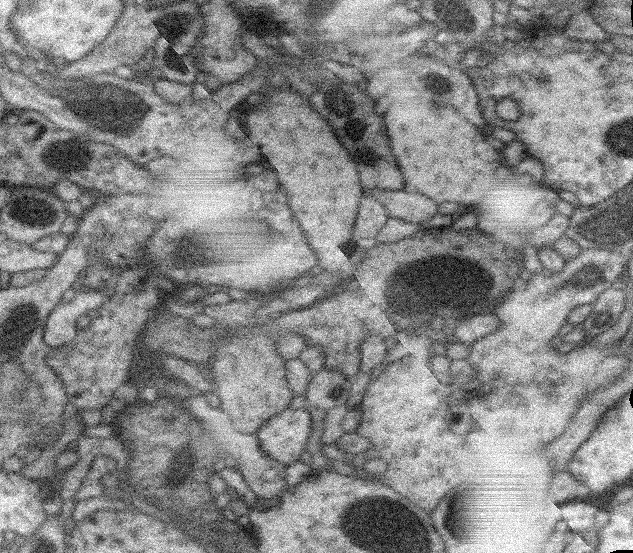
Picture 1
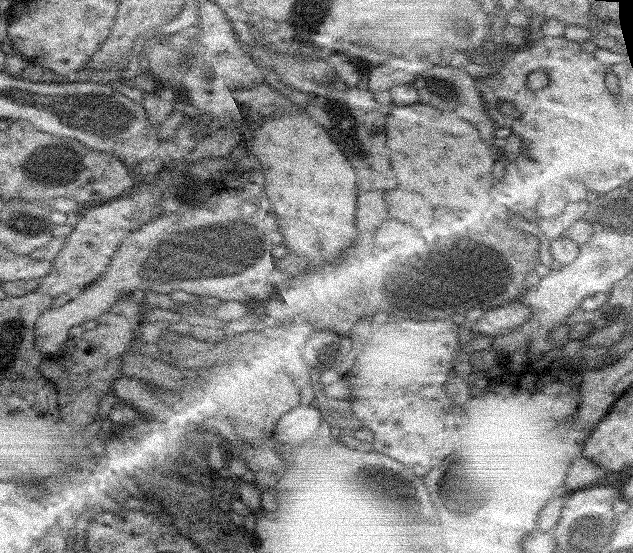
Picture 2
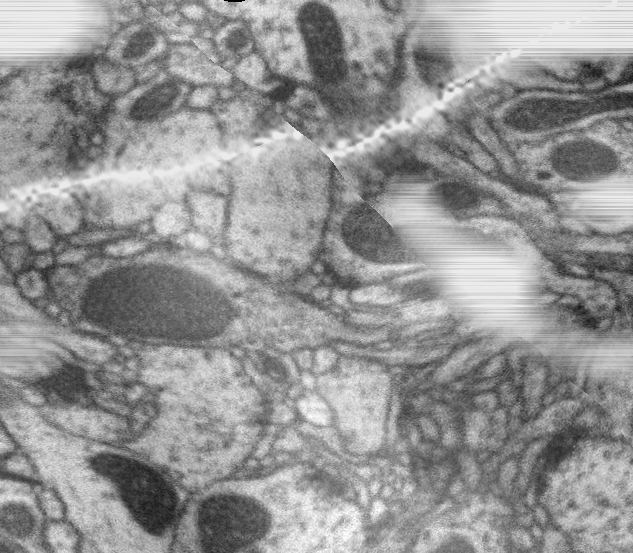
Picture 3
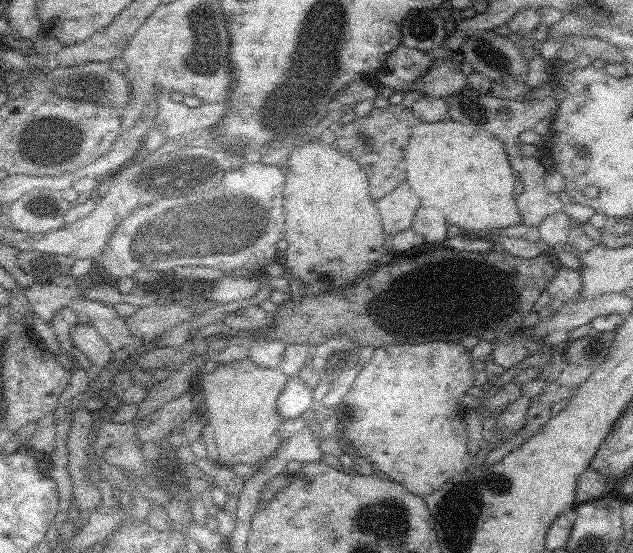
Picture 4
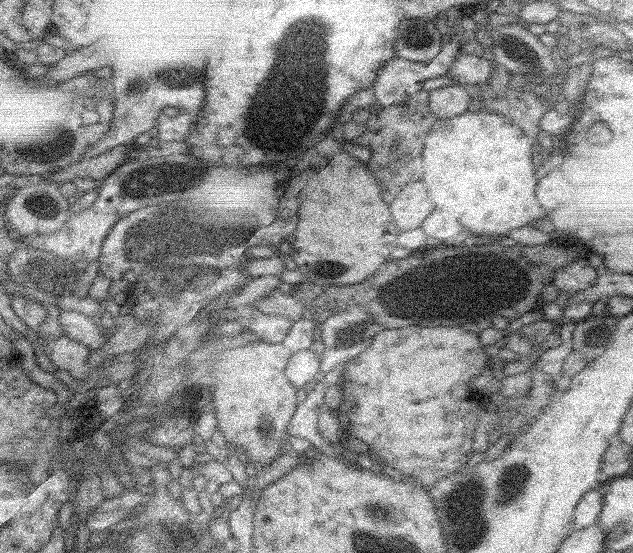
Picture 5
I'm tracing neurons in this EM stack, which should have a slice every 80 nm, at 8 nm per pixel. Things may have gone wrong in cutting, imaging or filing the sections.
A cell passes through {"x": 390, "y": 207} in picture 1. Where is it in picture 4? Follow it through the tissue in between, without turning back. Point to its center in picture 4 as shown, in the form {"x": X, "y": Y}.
{"x": 431, "y": 226}

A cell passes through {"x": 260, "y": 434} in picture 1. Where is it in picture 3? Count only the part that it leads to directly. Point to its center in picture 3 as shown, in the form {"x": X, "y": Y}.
{"x": 312, "y": 407}

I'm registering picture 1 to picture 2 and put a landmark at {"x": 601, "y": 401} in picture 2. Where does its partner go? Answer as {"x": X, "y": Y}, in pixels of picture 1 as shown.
{"x": 588, "y": 412}

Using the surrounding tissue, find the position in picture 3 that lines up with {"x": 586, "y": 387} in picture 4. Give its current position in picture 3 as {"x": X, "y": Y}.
{"x": 13, "y": 383}

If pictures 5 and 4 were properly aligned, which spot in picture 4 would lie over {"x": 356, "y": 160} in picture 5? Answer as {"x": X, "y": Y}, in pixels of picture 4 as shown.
{"x": 345, "y": 162}

